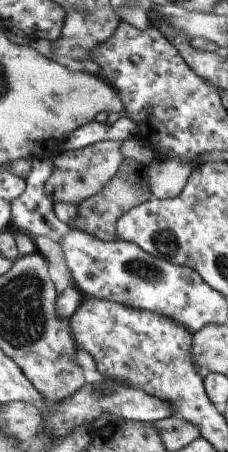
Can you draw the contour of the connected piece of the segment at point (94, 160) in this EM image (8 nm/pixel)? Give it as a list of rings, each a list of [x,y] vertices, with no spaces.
[[[92,142],[84,148],[76,148],[76,150],[66,150],[52,160],[53,167],[51,175],[44,182],[44,194],[54,203],[76,203],[78,204],[85,198],[94,196],[100,192],[104,185],[114,176],[116,169],[124,160],[115,144],[105,144],[100,142]]]

